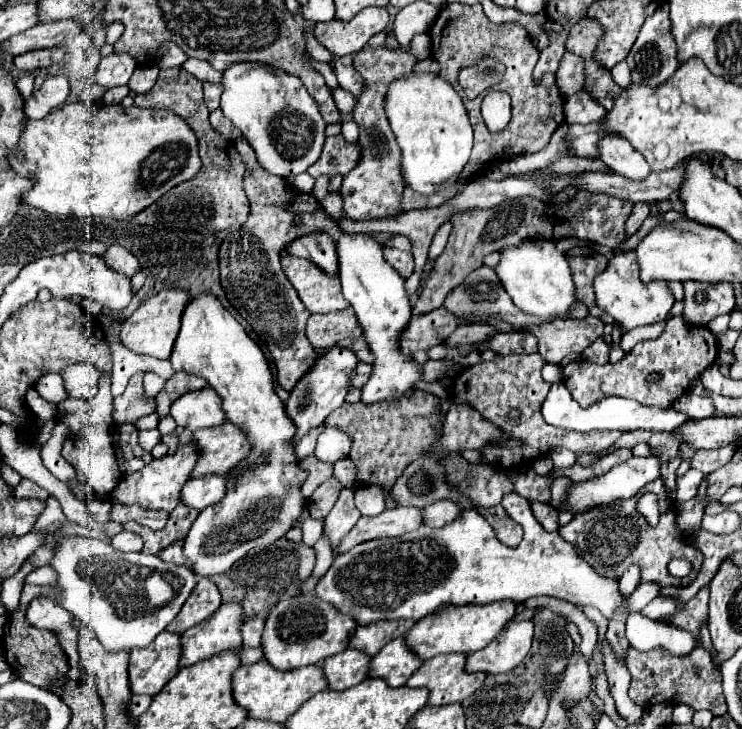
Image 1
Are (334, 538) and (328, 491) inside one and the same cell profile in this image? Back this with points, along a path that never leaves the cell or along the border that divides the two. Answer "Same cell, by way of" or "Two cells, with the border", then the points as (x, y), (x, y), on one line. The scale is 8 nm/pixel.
Two cells, with the border (324, 520), (326, 518), (326, 515), (330, 512), (330, 509), (335, 505), (336, 499), (338, 499), (342, 487)

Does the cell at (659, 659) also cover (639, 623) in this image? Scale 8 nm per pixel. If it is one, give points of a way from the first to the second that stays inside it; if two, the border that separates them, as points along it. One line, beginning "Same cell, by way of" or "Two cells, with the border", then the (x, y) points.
Two cells, with the border (633, 649), (648, 652), (655, 650), (655, 648), (661, 648), (661, 650), (666, 650), (669, 654), (680, 657), (691, 654), (698, 647)

